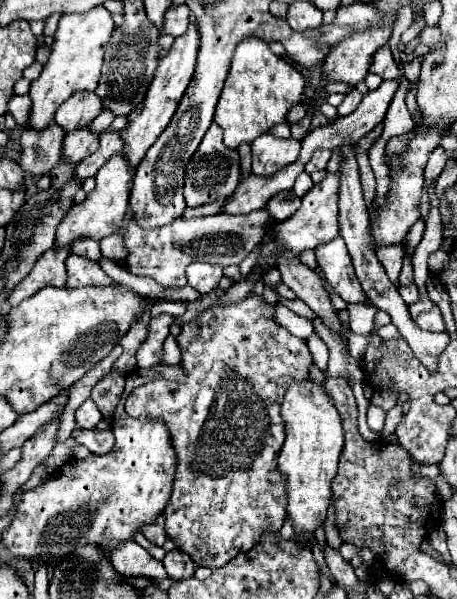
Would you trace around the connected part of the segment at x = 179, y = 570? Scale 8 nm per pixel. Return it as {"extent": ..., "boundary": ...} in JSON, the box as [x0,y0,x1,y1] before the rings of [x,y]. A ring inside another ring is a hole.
{"extent":[163,549,195,579],"boundary":[[[179,549],[169,551],[163,559],[163,565],[165,565],[167,575],[173,579],[189,579],[193,577],[193,571],[195,571],[195,561]]]}

